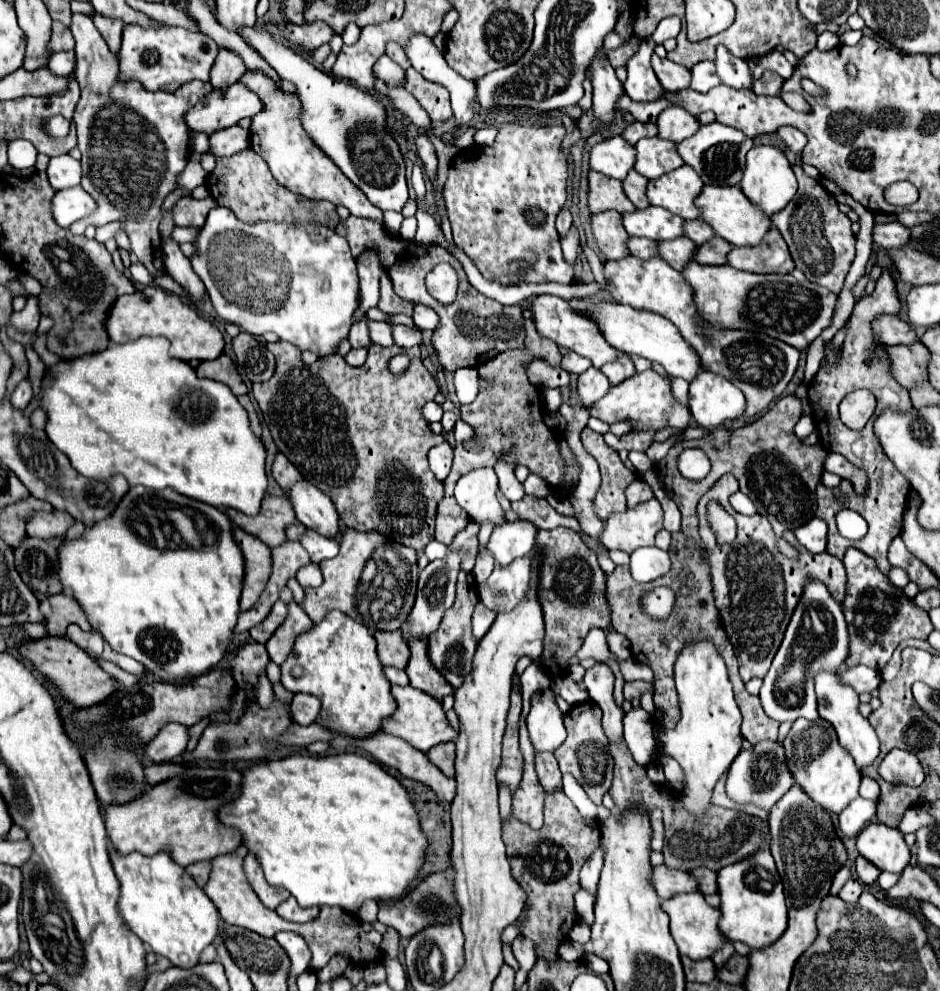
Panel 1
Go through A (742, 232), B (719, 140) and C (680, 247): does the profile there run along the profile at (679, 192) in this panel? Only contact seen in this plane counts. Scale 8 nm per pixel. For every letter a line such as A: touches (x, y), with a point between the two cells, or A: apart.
A: touches (695, 200)
B: touches (696, 172)
C: apart

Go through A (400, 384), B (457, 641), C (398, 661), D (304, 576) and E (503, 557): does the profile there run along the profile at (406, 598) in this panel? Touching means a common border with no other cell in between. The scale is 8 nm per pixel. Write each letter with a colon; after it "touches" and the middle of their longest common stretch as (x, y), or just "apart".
A: touches (385, 537)
B: apart
C: touches (387, 630)
D: touches (322, 579)
E: apart

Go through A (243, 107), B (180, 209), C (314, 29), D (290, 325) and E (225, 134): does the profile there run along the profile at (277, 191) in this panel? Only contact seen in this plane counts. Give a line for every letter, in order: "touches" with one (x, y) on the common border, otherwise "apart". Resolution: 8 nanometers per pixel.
A: apart
B: touches (213, 198)
C: apart
D: touches (272, 221)
E: touches (233, 154)

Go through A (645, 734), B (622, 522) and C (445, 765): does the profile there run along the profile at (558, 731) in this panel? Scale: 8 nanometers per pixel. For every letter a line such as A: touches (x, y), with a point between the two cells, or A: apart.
A: apart
B: apart
C: apart

